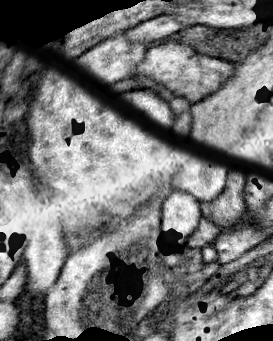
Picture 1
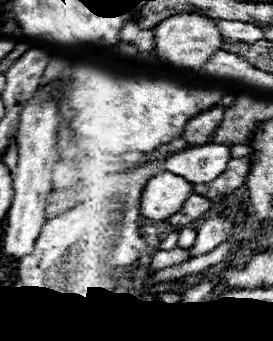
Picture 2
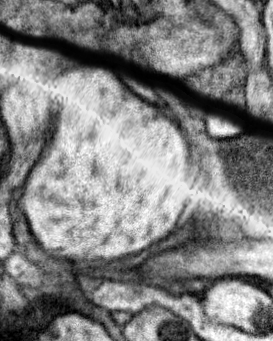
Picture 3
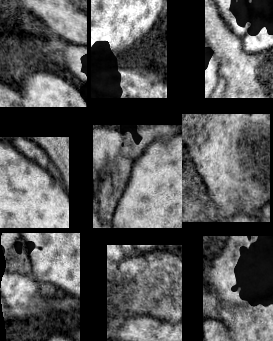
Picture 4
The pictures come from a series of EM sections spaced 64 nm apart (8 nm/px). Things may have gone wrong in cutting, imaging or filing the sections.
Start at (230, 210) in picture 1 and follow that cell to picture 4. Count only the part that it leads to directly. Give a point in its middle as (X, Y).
(216, 337)

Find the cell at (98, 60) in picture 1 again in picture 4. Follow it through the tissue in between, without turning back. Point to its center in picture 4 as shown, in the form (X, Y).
(103, 146)

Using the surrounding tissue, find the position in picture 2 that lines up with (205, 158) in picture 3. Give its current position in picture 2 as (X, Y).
(124, 168)

